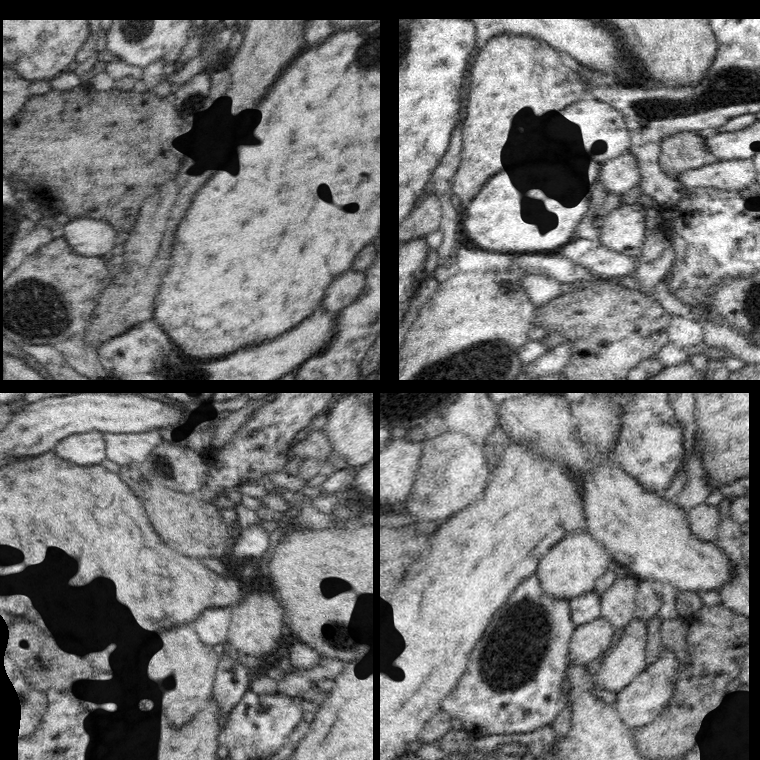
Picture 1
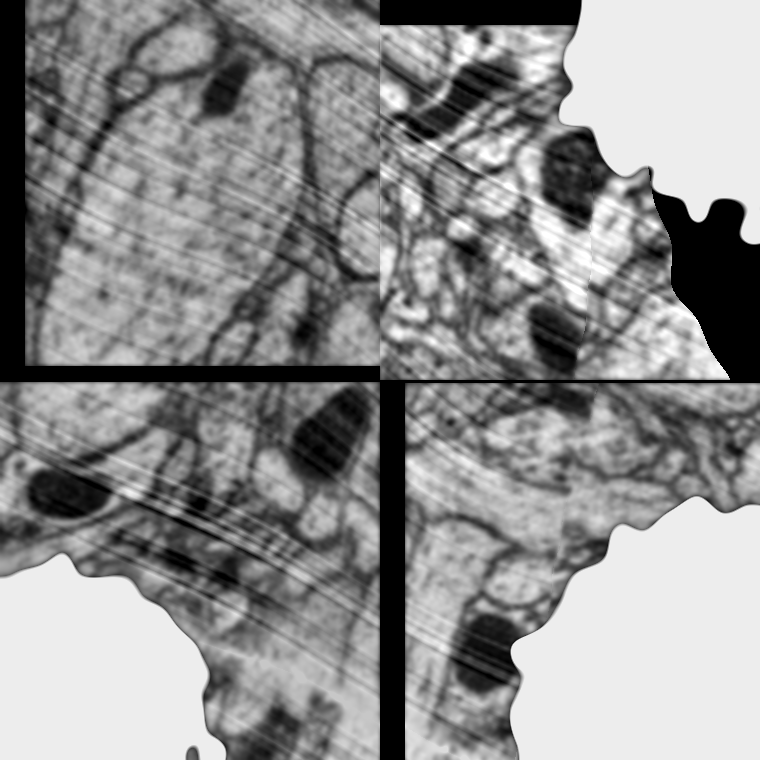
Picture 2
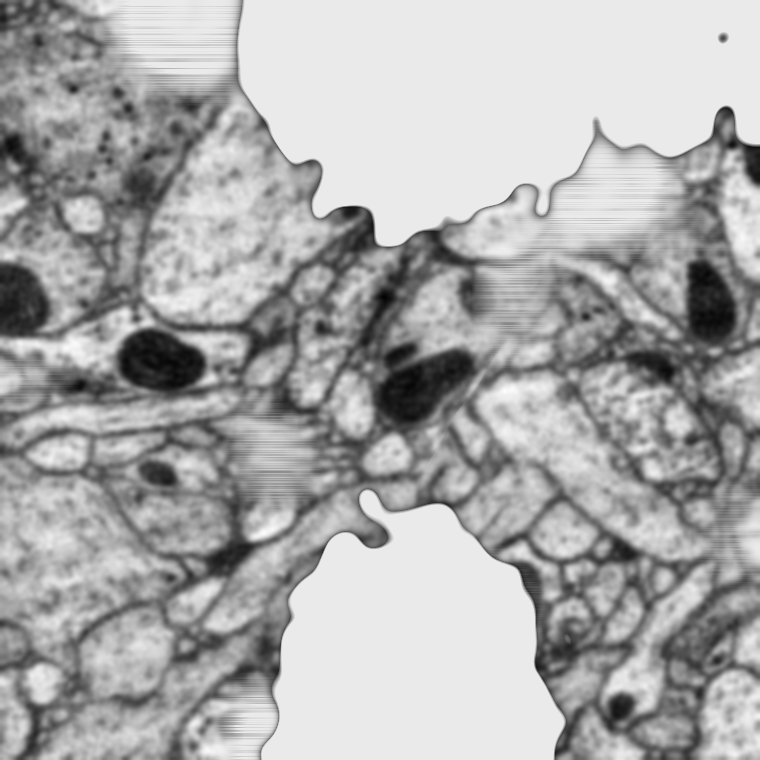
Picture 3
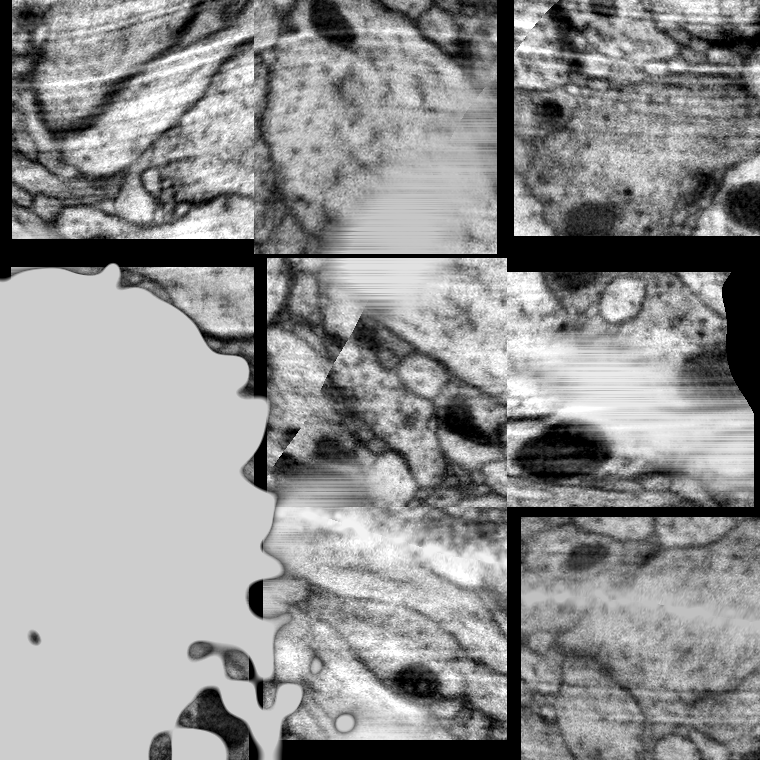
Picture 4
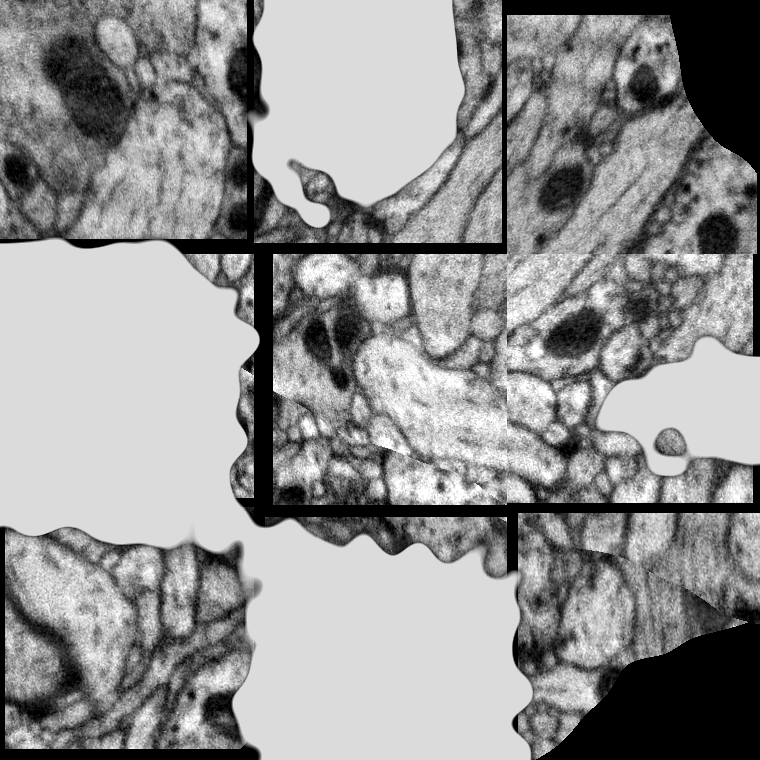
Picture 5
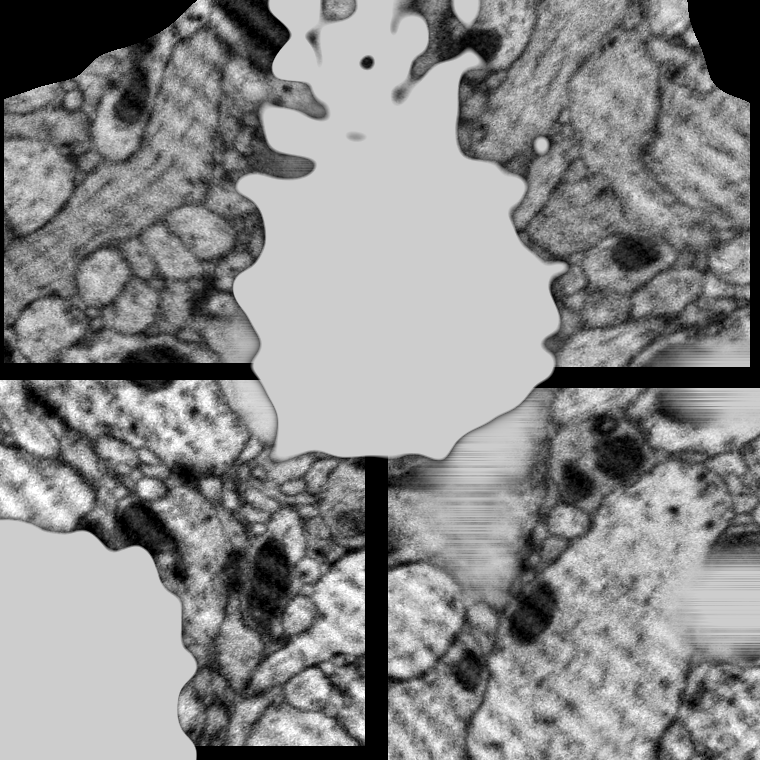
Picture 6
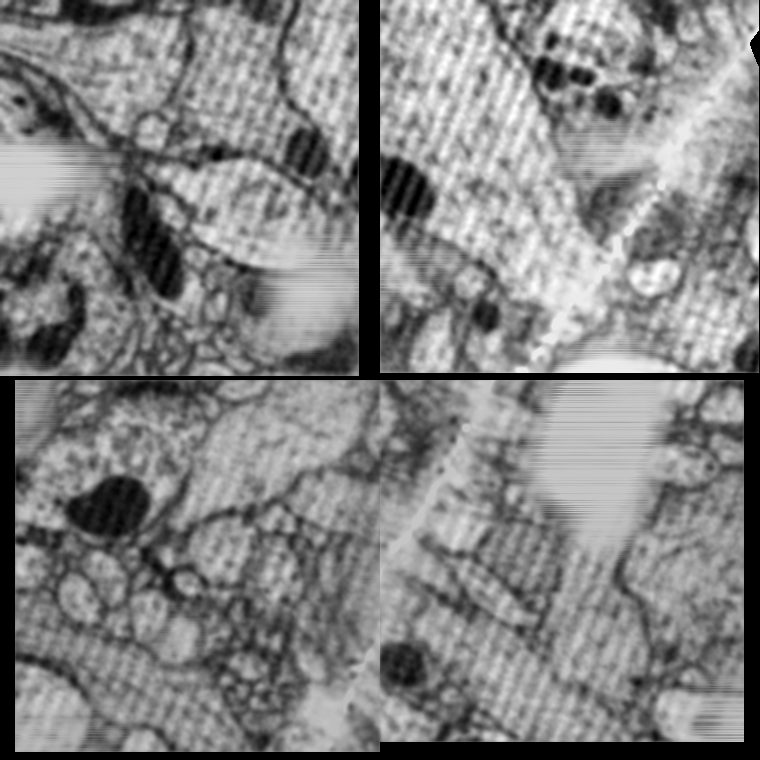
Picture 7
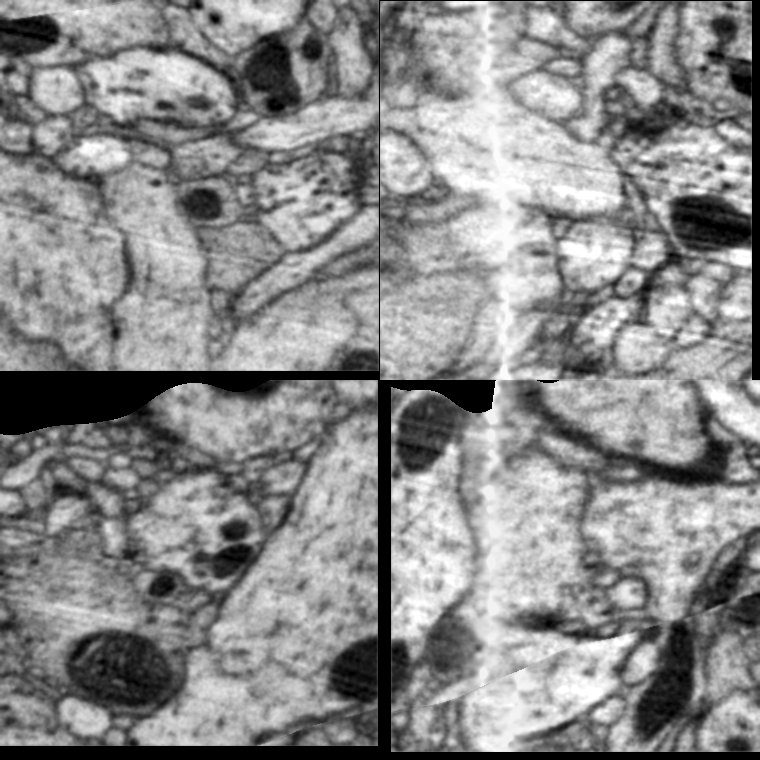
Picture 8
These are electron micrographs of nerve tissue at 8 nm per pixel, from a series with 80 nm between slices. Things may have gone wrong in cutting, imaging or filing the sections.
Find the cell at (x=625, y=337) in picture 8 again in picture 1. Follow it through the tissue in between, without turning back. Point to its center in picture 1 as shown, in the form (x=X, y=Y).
(x=617, y=605)

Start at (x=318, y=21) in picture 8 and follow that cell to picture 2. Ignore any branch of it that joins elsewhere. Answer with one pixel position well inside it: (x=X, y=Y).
(x=233, y=344)

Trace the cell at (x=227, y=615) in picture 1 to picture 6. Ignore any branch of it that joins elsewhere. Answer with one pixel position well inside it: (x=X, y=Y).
(x=543, y=172)

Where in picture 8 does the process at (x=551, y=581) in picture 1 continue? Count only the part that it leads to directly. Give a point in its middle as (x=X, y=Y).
(x=595, y=254)

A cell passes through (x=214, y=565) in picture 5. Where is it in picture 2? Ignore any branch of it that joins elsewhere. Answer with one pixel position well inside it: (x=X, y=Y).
(x=448, y=180)

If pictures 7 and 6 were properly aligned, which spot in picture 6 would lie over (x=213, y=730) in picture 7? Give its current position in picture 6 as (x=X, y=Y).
(x=184, y=129)

